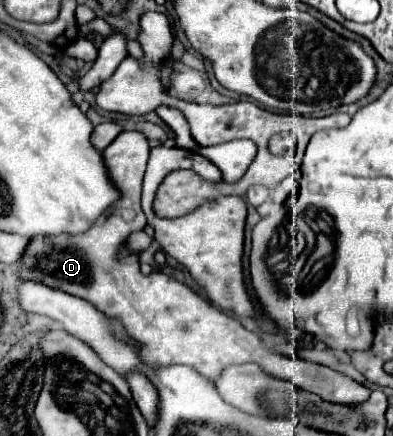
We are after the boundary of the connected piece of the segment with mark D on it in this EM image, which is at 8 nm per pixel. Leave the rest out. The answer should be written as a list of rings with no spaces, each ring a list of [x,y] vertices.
[[[125,130],[103,150],[103,158],[111,180],[121,190],[121,200],[117,202],[117,212],[107,210],[85,234],[71,236],[47,236],[29,242],[19,268],[23,280],[35,280],[51,288],[75,294],[91,302],[97,310],[107,314],[107,318],[117,318],[127,330],[129,338],[137,344],[137,354],[143,358],[145,366],[173,366],[185,364],[203,374],[211,384],[219,374],[233,364],[257,362],[263,372],[279,380],[289,380],[297,388],[313,392],[327,402],[335,404],[359,404],[369,398],[369,388],[355,382],[353,378],[335,372],[327,366],[307,362],[301,358],[291,358],[275,354],[261,346],[255,332],[247,330],[239,320],[217,310],[211,302],[195,294],[185,284],[175,278],[151,272],[143,276],[139,270],[139,256],[129,254],[127,258],[119,254],[131,232],[141,230],[145,214],[141,210],[141,186],[149,160],[149,142],[137,130]]]

